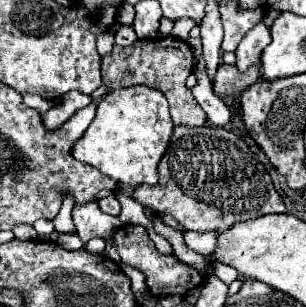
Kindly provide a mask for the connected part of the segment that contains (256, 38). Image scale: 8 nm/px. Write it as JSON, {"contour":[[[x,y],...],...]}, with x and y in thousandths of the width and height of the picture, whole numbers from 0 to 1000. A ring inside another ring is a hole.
{"contour":[[[859,78],[833,85],[827,98],[814,98],[794,117],[781,156],[768,163],[768,182],[775,182],[775,208],[768,215],[781,228],[807,228],[827,208],[853,208],[853,169],[879,137],[886,137],[886,104]]]}

